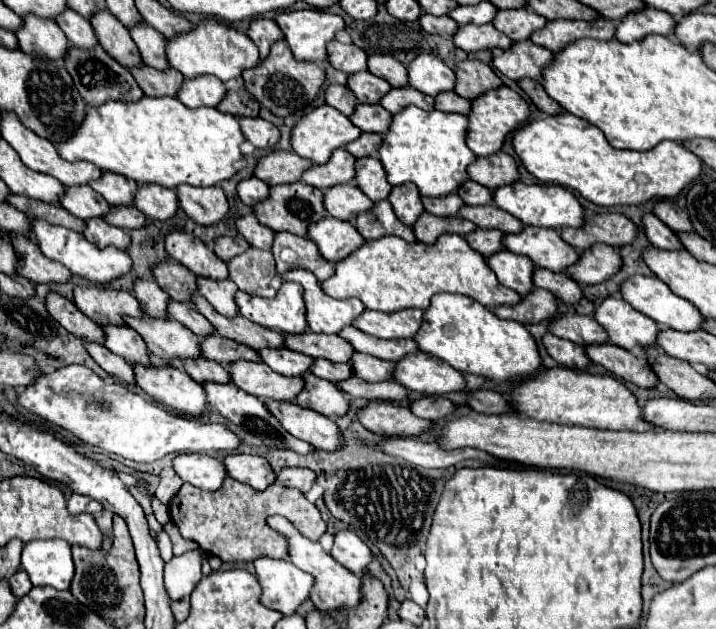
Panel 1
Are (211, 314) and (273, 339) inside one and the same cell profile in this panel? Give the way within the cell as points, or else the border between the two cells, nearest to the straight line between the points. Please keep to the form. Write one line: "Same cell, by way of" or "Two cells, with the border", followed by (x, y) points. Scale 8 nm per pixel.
Same cell, by way of (248, 332), (269, 336)

